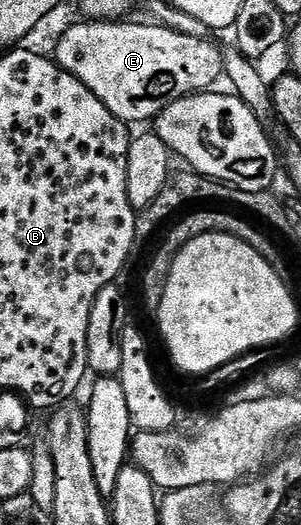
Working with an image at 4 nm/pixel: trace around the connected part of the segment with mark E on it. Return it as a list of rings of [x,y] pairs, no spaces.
[[[80,20],[65,30],[57,42],[57,65],[75,76],[94,96],[101,101],[119,121],[152,123],[175,100],[188,94],[208,91],[223,74],[221,64],[222,47],[209,38],[183,36],[160,24],[140,26],[134,20]]]

